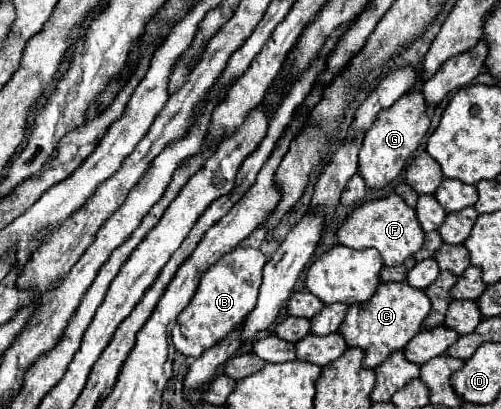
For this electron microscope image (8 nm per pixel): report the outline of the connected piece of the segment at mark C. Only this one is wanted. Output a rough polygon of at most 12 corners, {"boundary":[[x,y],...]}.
{"boundary":[[404,282],[350,304],[338,334],[374,368],[402,350],[430,312]]}

